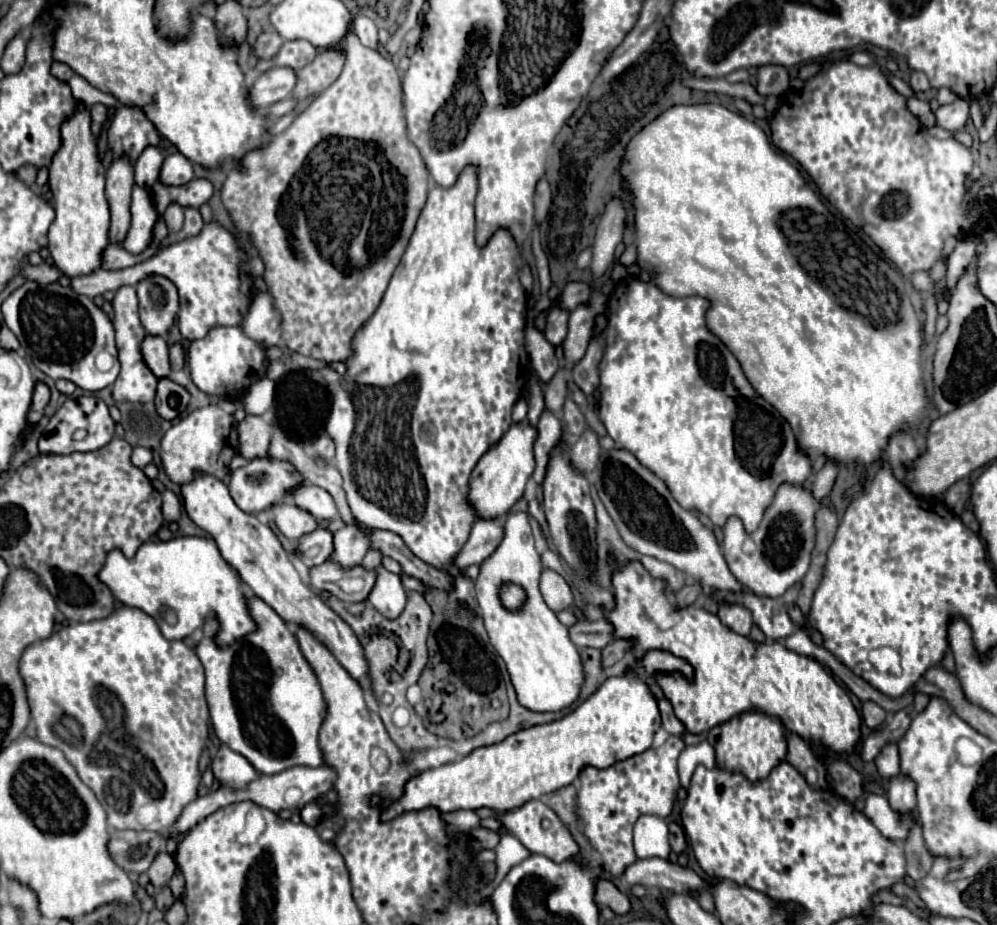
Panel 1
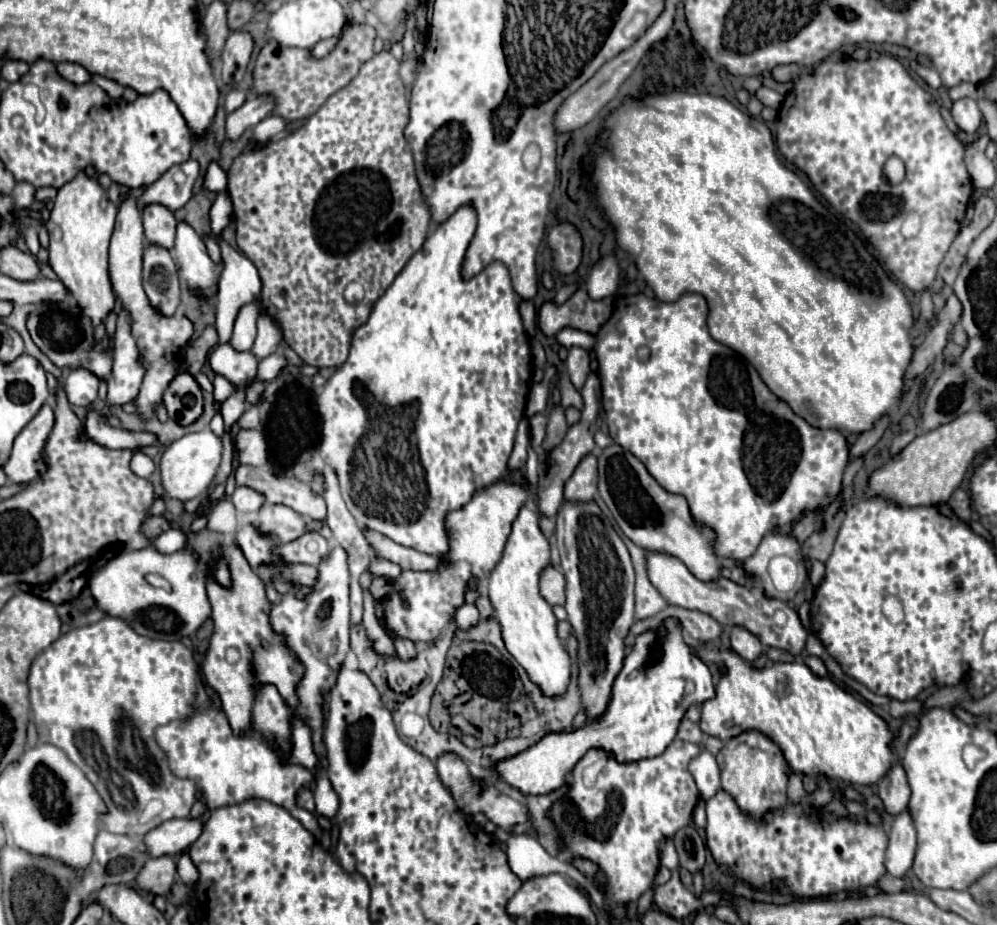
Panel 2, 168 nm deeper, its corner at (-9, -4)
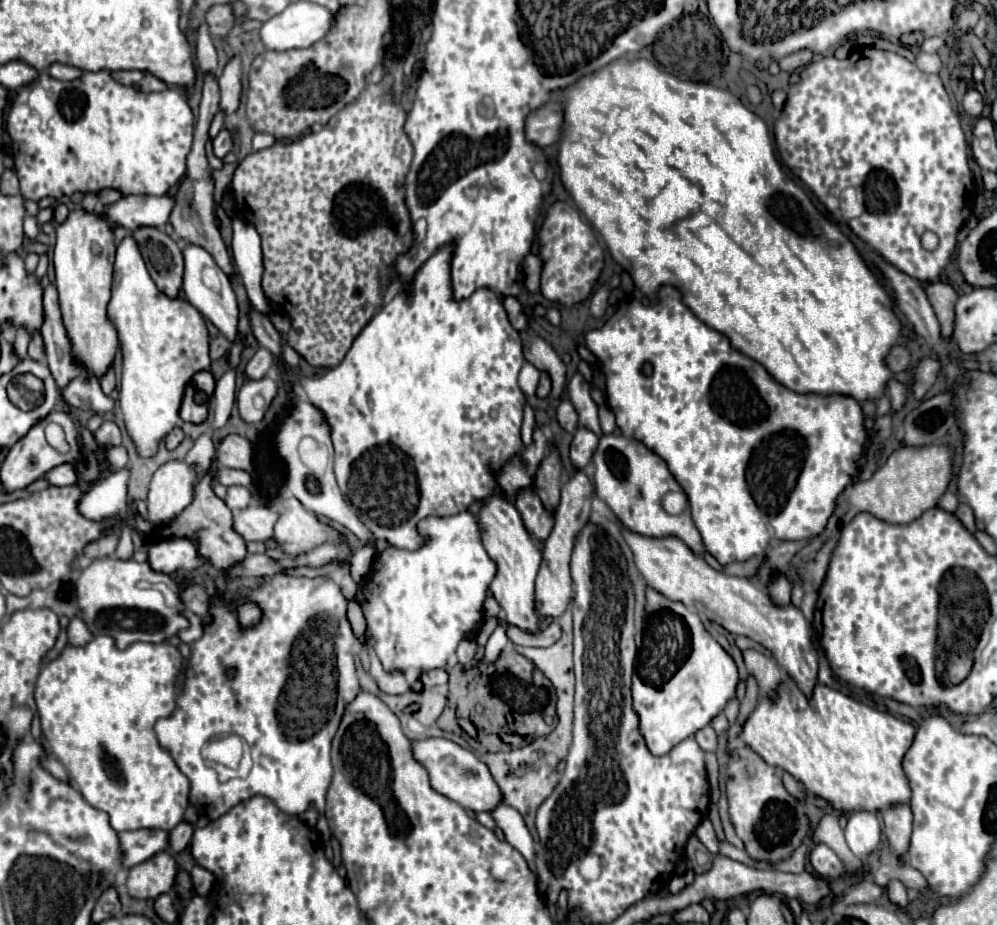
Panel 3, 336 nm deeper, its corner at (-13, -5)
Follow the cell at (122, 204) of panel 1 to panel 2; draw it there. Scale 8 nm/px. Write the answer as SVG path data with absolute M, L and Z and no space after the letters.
M121 186L121 194L125 196L123 202L119 204L117 220L115 220L115 230L111 236L111 246L109 246L109 274L111 274L111 284L113 292L123 300L123 306L129 310L133 318L133 336L143 352L143 364L147 366L147 374L139 392L139 398L135 400L139 412L143 418L149 418L155 414L155 406L161 404L161 396L169 382L177 376L181 370L181 358L183 358L183 346L189 342L193 334L193 326L187 318L163 318L157 310L151 310L151 304L147 302L147 296L141 286L141 258L143 258L143 218L141 210L137 204L137 198L129 194L131 190L127 186Z

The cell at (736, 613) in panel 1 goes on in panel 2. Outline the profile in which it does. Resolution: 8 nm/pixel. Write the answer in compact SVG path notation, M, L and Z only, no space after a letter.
M733 626L731 628L731 648L747 662L753 662L763 650L763 646L757 640L757 636L751 634L749 630L741 628L741 626Z

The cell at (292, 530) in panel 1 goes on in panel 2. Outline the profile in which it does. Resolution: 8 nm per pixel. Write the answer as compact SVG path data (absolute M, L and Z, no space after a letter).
M263 504L255 518L255 526L259 532L271 532L279 542L297 540L307 532L307 522L295 510L283 504Z

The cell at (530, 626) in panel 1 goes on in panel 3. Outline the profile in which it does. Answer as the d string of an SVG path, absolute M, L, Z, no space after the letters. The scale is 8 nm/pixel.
M489 495L483 499L481 511L477 513L477 521L481 529L483 547L497 565L497 573L489 589L503 607L505 619L527 633L537 633L539 619L535 615L535 577L541 565L537 541L533 541L533 537L527 533L523 519L513 507L513 503L507 499L499 499L499 495Z

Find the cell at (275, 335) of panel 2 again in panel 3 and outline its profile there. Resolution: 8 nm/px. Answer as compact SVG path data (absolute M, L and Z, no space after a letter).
M258 349L245 367L245 375L249 379L261 379L273 364L273 355L265 349Z

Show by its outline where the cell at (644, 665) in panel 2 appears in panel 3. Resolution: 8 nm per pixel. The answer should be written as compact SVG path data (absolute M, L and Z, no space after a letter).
M645 587L645 609L647 609L645 627L643 627L643 631L641 631L641 647L639 647L639 655L637 655L637 669L635 669L635 675L633 675L633 707L635 707L635 711L637 711L637 715L639 715L639 729L641 729L643 737L645 737L645 741L647 741L649 751L651 751L653 755L665 755L665 753L669 753L677 743L681 743L683 739L695 735L695 733L697 733L699 729L703 729L705 725L709 725L709 723L725 709L727 701L735 697L735 689L737 689L737 685L739 685L739 673L737 673L737 665L735 665L733 657L713 639L713 635L709 633L709 629L703 625L701 617L699 617L695 611L691 611L689 607L685 607L685 605L679 603L679 601L667 599L665 595L661 595L659 591L655 591L655 589L651 589L651 587Z

